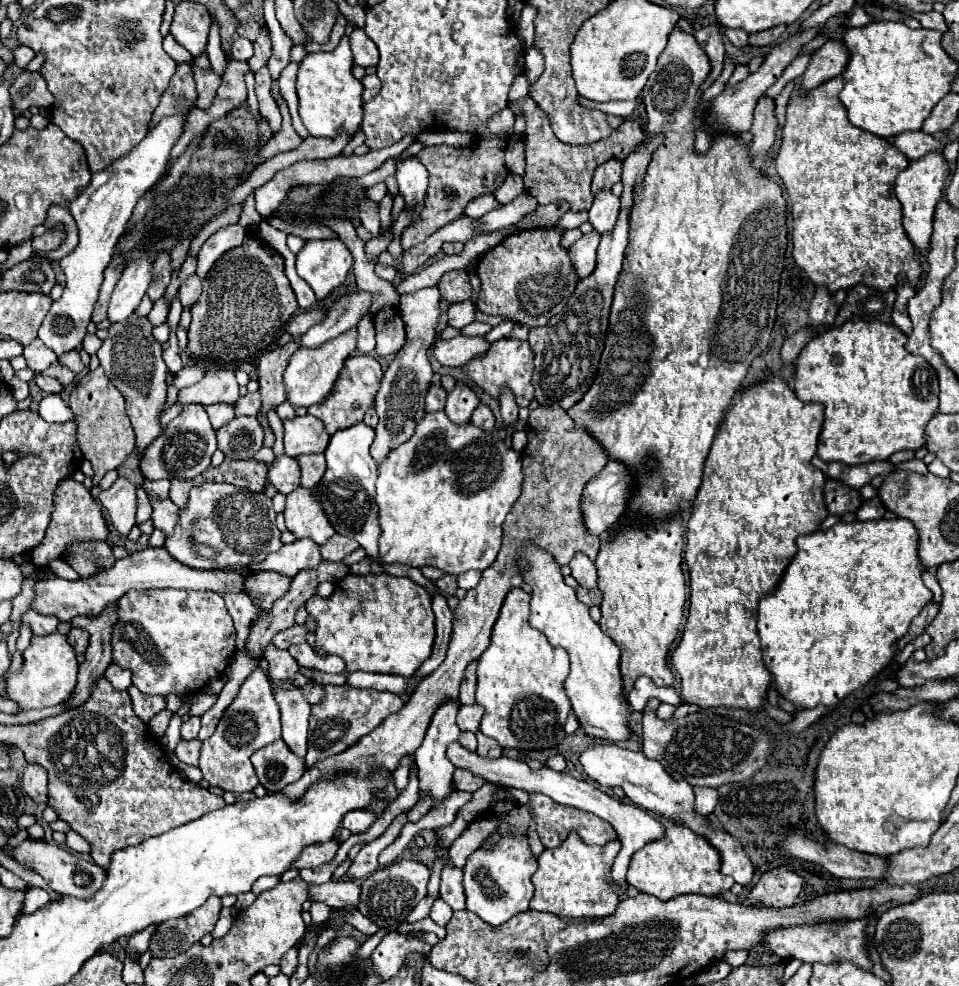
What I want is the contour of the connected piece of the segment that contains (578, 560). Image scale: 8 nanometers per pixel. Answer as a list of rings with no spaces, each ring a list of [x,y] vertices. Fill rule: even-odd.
[[[576,554],[570,562],[570,568],[572,568],[572,576],[578,580],[580,586],[584,586],[584,588],[596,588],[598,586],[596,566],[594,566],[594,562],[588,560],[586,554]]]

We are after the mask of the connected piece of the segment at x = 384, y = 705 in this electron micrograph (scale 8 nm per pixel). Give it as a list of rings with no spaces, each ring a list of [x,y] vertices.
[[[348,684],[344,686],[326,686],[324,702],[312,706],[310,714],[310,734],[308,734],[308,754],[306,764],[314,766],[316,762],[340,754],[352,744],[356,744],[362,736],[372,732],[380,722],[384,722],[390,714],[402,710],[404,702],[400,696],[392,692],[376,692],[376,690],[360,690]]]

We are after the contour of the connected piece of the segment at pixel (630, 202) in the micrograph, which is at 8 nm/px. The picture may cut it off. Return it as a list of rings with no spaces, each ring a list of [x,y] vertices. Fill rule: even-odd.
[[[656,134],[648,140],[644,140],[640,144],[640,148],[630,154],[626,160],[624,160],[624,166],[622,166],[622,184],[624,184],[624,192],[620,196],[620,204],[622,208],[626,208],[628,212],[632,210],[634,206],[634,190],[638,184],[644,182],[644,176],[646,176],[646,168],[652,160],[652,154],[662,146],[664,142],[664,136],[662,134]]]

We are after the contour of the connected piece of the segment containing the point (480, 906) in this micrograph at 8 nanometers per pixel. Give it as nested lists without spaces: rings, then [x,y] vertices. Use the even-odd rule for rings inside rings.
[[[506,824],[500,826],[502,840],[492,846],[492,850],[478,848],[470,854],[464,866],[464,892],[466,892],[466,908],[476,912],[484,922],[492,926],[500,926],[510,920],[514,914],[528,910],[528,902],[534,894],[532,874],[536,872],[536,858],[530,854],[528,838],[516,836],[510,838],[506,834]]]

